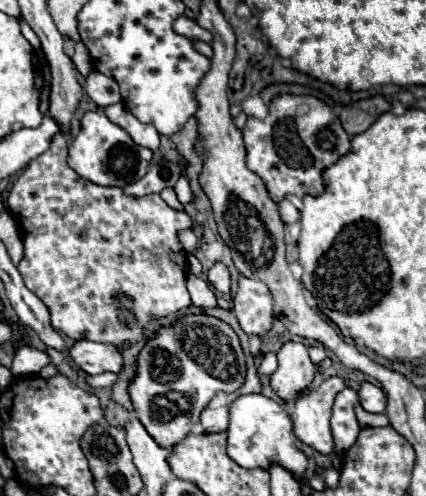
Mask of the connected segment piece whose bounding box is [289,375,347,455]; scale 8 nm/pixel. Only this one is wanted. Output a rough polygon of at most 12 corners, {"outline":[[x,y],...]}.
{"outline":[[347,385],[305,389],[289,415],[299,441],[331,455],[331,407]]}

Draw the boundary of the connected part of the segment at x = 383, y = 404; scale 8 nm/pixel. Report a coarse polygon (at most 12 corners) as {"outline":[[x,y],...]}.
{"outline":[[363,383],[359,403],[369,413],[383,413],[387,397],[381,387]]}

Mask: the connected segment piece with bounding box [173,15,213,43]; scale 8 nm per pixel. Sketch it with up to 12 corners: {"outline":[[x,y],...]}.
{"outline":[[185,17],[173,23],[179,35],[193,41],[211,43],[213,35],[199,27],[197,21]]}

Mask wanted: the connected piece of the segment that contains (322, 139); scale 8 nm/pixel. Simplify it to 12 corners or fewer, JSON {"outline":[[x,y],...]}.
{"outline":[[313,95],[247,119],[247,167],[269,197],[325,193],[351,137]]}

